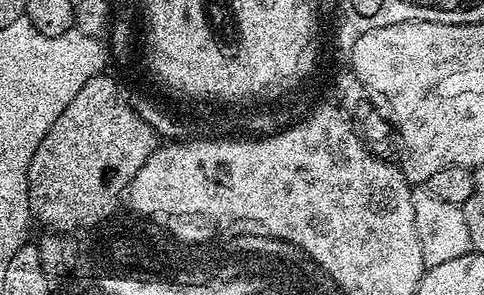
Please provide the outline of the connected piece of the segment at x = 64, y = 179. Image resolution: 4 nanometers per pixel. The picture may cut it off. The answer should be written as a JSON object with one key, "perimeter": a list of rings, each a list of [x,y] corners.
{"perimeter":[[[108,73],[90,77],[90,81],[78,89],[74,101],[62,109],[58,121],[50,125],[38,149],[34,149],[28,170],[28,208],[32,210],[33,220],[42,218],[52,226],[70,228],[96,222],[101,217],[109,218],[121,206],[138,169],[146,165],[157,146],[154,129],[142,121],[139,110],[122,93],[119,82]]]}

